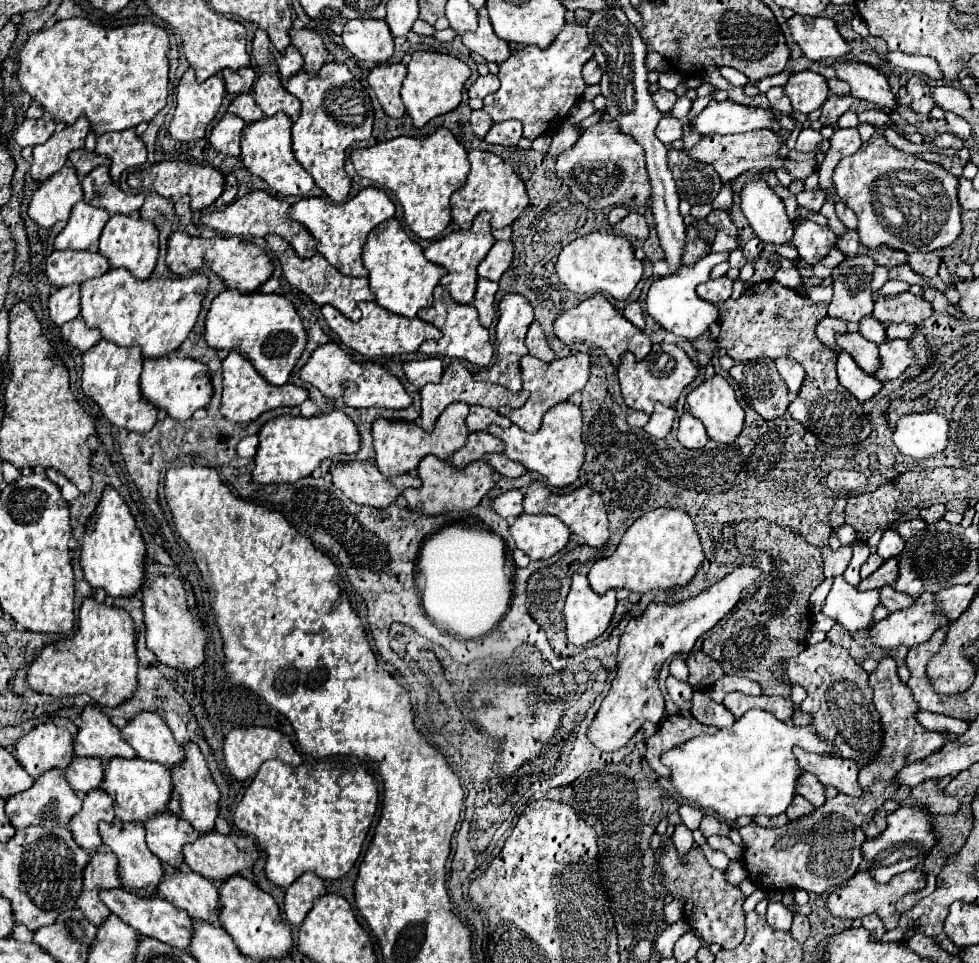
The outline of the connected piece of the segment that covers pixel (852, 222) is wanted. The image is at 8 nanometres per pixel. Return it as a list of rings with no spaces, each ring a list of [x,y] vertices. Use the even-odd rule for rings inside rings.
[[[837,200],[837,204],[835,204],[835,210],[837,210],[837,216],[839,216],[839,220],[847,226],[847,228],[857,228],[857,216],[841,202],[841,200]]]

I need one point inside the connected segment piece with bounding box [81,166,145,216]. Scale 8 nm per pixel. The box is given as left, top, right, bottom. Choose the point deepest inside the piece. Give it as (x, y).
(99, 191)

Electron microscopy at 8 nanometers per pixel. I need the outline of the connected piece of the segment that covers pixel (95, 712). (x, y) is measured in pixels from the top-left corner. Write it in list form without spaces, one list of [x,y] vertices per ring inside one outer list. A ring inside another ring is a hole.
[[[87,704],[79,714],[79,732],[73,742],[77,756],[97,756],[109,760],[113,756],[133,758],[133,748],[119,736],[119,728],[97,708]]]

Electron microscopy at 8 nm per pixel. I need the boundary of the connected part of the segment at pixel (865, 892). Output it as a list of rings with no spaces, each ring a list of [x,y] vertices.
[[[909,870],[909,872],[903,872],[903,874],[895,874],[887,884],[879,884],[879,882],[873,880],[873,876],[869,878],[869,876],[857,872],[845,886],[837,888],[835,892],[831,892],[827,896],[827,910],[835,918],[851,918],[851,920],[861,918],[861,916],[865,916],[869,912],[871,914],[879,914],[883,924],[885,924],[885,928],[893,930],[897,926],[897,922],[899,922],[899,914],[895,910],[895,902],[903,894],[917,892],[917,890],[923,890],[923,888],[925,888],[925,874],[921,870],[919,872],[917,870]]]

